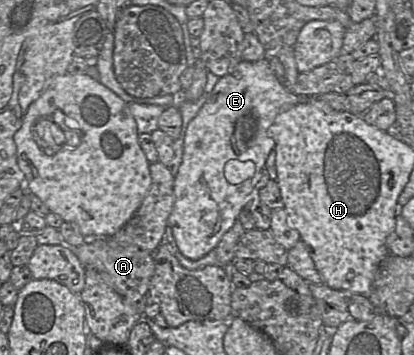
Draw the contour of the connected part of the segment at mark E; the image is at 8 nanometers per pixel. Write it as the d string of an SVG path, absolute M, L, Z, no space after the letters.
M268 58L255 62L241 60L230 73L219 77L208 99L186 128L182 161L174 176L174 204L168 225L179 251L185 257L198 260L217 247L223 235L238 220L245 202L254 196L254 185L261 176L269 153L275 148L275 141L268 130L276 116L285 108L308 99L319 99L337 111L360 115L346 94L333 91L318 96L298 96L286 90L272 72Z

